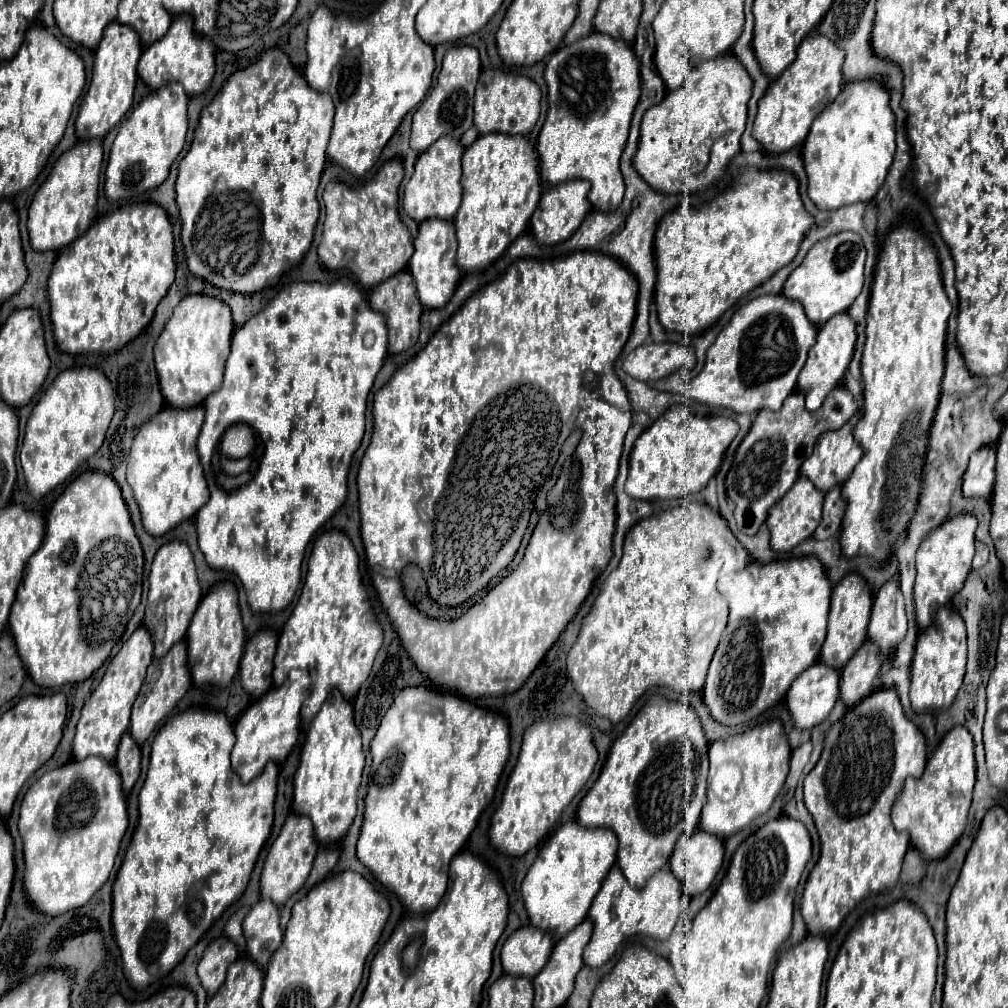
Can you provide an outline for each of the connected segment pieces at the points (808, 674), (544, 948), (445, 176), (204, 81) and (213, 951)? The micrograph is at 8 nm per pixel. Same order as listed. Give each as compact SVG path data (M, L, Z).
M817 661L791 685L787 693L787 709L799 729L809 729L831 713L839 699L839 671Z
M521 927L511 933L501 949L503 971L509 975L525 975L535 977L551 957L555 947L555 939L551 933L543 933L543 929Z
M441 137L427 151L423 151L415 163L415 173L405 185L403 191L403 209L415 221L425 221L431 217L439 219L455 219L459 211L459 201L463 199L461 187L461 155L463 145L455 137Z
M175 17L167 35L143 51L143 57L137 65L137 73L151 89L159 89L161 85L179 81L189 97L199 95L211 85L211 79L215 75L215 45L211 45L207 37L199 37L195 33L191 17Z
M225 935L217 937L215 941L211 941L207 945L207 949L199 961L197 973L199 973L201 985L205 987L209 997L213 997L219 991L219 987L225 981L227 967L237 959L237 955L239 955L239 951L237 951L235 943L231 939L227 939Z

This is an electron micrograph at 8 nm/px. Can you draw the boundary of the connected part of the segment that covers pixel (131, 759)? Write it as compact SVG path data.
M127 731L121 737L119 743L119 751L117 751L117 759L115 759L115 767L121 775L123 781L123 791L129 793L131 787L135 785L137 777L139 777L139 765L141 765L141 749L139 745L133 741L131 733Z

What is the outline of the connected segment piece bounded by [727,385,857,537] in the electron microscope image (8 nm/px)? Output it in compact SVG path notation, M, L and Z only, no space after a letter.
M843 385L835 387L817 411L805 409L805 393L795 391L779 411L761 409L751 431L739 445L735 461L727 473L727 497L735 503L735 521L745 535L757 535L767 519L767 511L779 501L799 477L803 461L811 455L817 437L829 429L839 429L857 413L855 399Z

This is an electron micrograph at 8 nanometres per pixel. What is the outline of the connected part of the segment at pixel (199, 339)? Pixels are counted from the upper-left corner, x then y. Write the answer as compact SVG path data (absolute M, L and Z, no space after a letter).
M187 295L179 301L155 343L159 385L171 407L201 405L209 393L219 389L233 329L231 309L223 301L207 295Z

